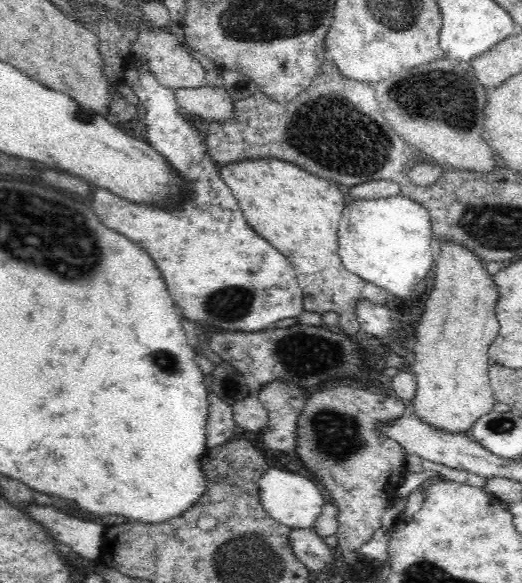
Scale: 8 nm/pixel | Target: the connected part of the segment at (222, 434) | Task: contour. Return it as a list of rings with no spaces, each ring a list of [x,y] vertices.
[[[209,397],[209,403],[211,405],[209,405],[209,425],[207,425],[205,444],[210,450],[226,442],[233,435],[237,422],[231,404],[225,405],[219,397]]]

